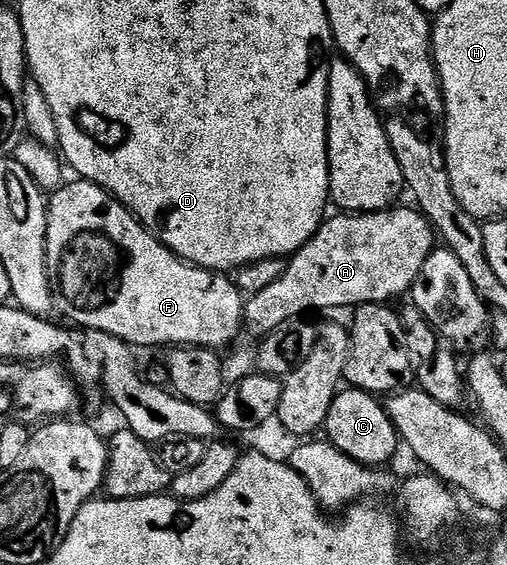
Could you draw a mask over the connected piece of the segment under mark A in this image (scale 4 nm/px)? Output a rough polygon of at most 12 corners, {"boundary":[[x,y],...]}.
{"boundary":[[415,207],[341,212],[244,302],[263,339],[391,302],[438,245]]}

